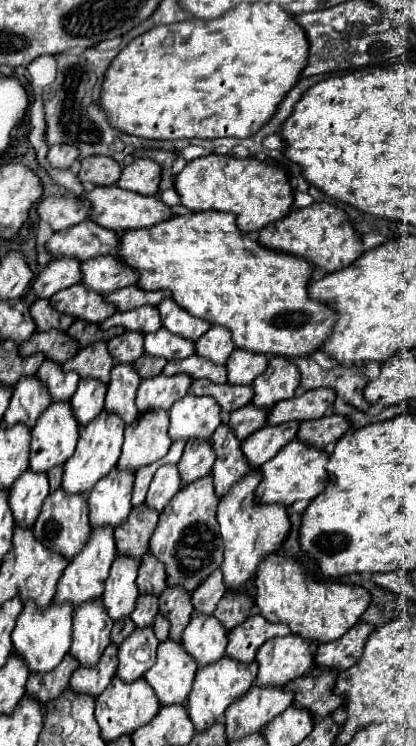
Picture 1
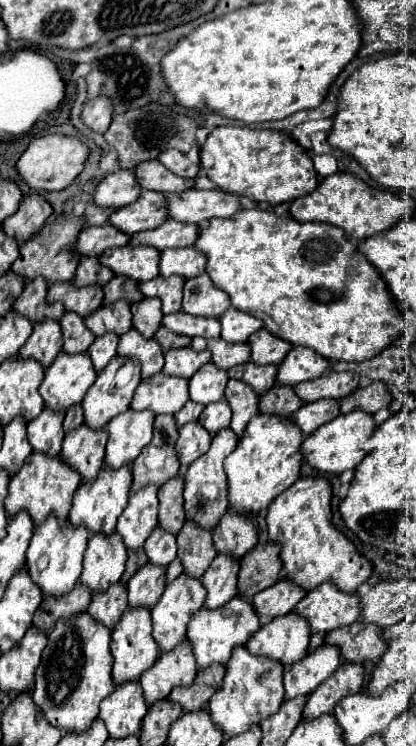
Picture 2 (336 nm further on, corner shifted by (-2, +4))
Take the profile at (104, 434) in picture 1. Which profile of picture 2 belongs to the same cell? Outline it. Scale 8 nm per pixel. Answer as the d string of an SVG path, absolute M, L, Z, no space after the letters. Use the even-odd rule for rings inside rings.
M116 355L108 367L104 367L104 371L98 373L98 379L94 381L94 385L86 391L84 395L84 401L82 401L82 407L84 407L84 423L92 429L100 429L104 427L112 417L120 415L122 411L126 411L130 407L130 401L132 401L132 395L138 387L138 383L142 381L140 379L141 366L136 364L139 362L137 359L129 359Z

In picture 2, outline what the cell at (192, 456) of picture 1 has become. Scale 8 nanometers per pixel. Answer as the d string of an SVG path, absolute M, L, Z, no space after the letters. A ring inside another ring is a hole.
M222 399L220 403L210 403L202 415L200 415L200 423L204 429L208 429L212 435L218 433L220 429L228 427L230 425L230 415L232 415L232 409L228 407L228 401Z

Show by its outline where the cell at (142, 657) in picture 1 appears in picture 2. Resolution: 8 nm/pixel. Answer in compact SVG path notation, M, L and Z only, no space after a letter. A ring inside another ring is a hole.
M146 563L144 567L140 567L140 571L136 571L136 575L132 575L132 581L128 581L130 605L144 605L152 609L158 603L164 587L166 569L154 563Z

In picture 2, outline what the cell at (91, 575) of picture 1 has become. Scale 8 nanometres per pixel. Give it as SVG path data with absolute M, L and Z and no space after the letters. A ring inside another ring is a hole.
M102 467L100 475L96 475L96 479L92 479L92 483L82 483L76 489L76 495L72 499L72 509L70 509L70 521L74 525L80 525L80 523L86 525L86 529L90 533L110 535L116 529L116 519L120 517L120 513L124 511L124 507L128 503L130 487L132 487L130 467L116 469L116 471L112 471L112 467Z

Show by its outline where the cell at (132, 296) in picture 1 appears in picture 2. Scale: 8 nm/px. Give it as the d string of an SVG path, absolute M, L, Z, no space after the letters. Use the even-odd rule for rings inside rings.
M174 247L160 255L160 275L184 275L186 279L206 271L206 255L194 247Z

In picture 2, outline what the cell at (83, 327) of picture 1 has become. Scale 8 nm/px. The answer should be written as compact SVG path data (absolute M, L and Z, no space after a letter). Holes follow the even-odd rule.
M120 275L104 285L104 305L110 305L118 299L128 299L130 303L136 303L142 297L144 295L140 295L138 283L132 283L132 279L120 279Z

